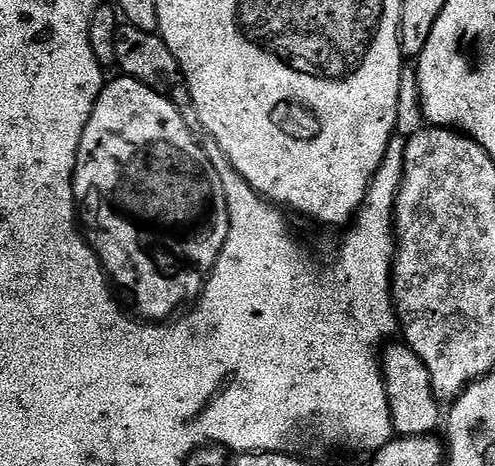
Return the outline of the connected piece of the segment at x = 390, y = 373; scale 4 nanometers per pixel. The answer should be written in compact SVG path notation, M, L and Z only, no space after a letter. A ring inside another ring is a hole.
M392 342L381 355L383 380L387 390L389 413L395 426L395 435L404 439L435 435L438 427L439 430L441 427L441 415L439 419L441 400L435 396L431 374L425 361L421 361L421 357L417 357L417 353L413 353L413 349L408 347L406 342L398 342Z

